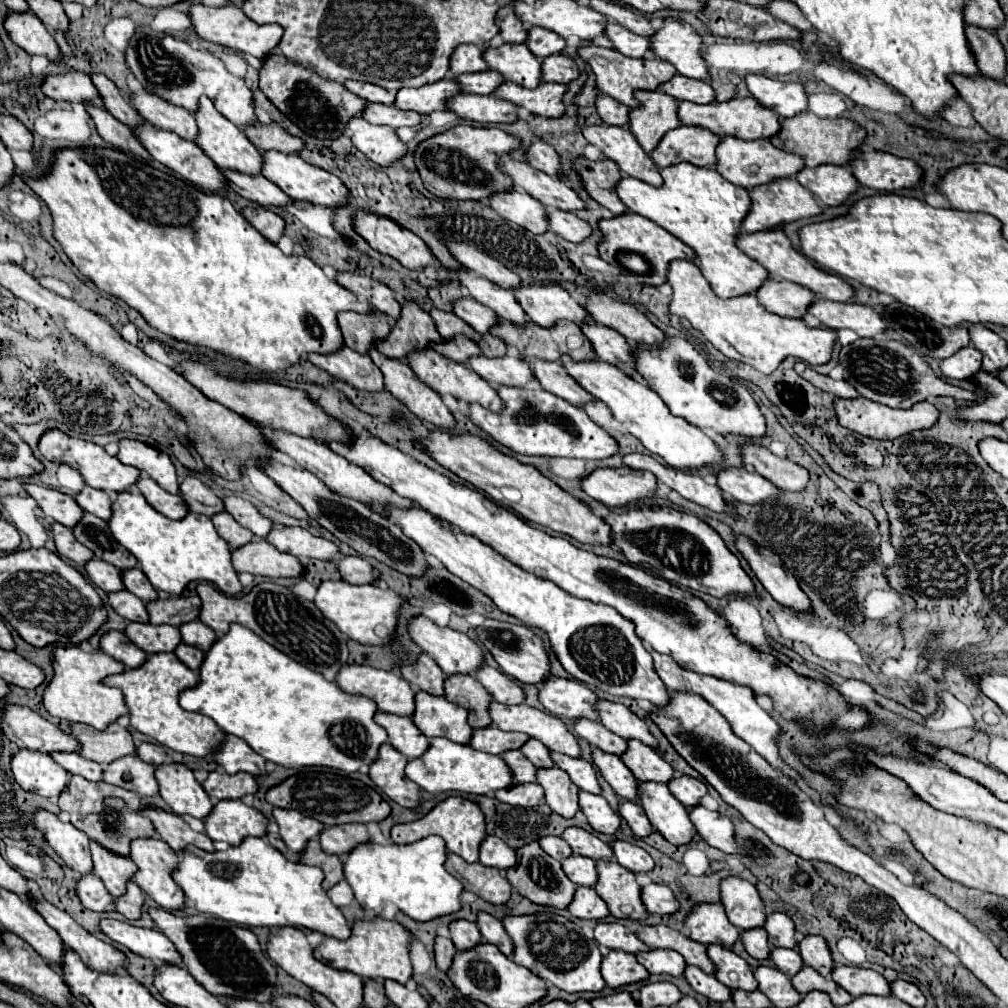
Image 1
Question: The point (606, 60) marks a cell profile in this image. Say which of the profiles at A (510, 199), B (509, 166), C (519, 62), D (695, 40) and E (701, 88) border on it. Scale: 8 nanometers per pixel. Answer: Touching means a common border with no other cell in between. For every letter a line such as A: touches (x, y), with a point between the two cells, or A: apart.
A: apart
B: apart
C: apart
D: touches (668, 62)
E: touches (666, 80)

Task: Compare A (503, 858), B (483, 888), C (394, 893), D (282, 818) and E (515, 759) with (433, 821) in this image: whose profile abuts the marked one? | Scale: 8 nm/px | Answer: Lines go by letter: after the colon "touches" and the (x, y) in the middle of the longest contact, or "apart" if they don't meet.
A: touches (479, 848)
B: touches (462, 858)
C: touches (422, 838)
D: apart
E: apart

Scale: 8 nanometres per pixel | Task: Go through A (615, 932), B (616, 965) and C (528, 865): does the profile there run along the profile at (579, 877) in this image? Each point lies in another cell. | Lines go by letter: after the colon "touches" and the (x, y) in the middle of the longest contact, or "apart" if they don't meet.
A: apart
B: apart
C: touches (567, 875)

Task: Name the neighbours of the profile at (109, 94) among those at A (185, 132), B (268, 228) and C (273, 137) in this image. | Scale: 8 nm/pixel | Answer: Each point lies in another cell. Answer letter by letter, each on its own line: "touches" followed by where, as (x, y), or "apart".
A: touches (135, 108)
B: apart
C: apart

